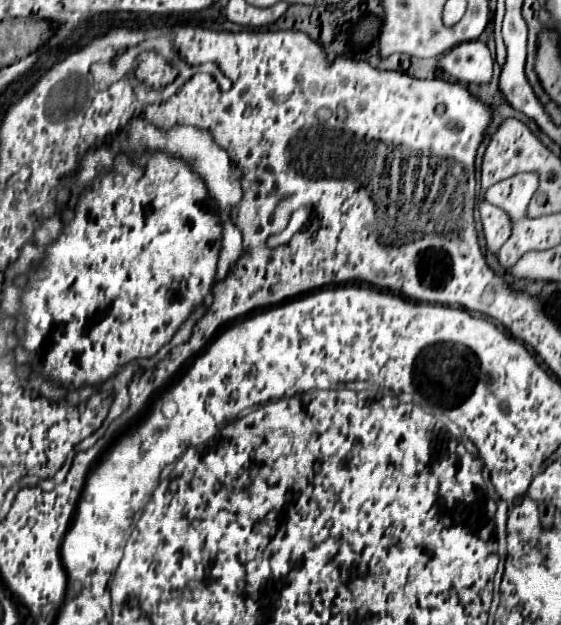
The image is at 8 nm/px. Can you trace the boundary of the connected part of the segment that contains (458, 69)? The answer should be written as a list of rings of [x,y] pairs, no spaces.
[[[459,43],[437,67],[463,85],[487,85],[493,77],[493,57],[485,43]]]

